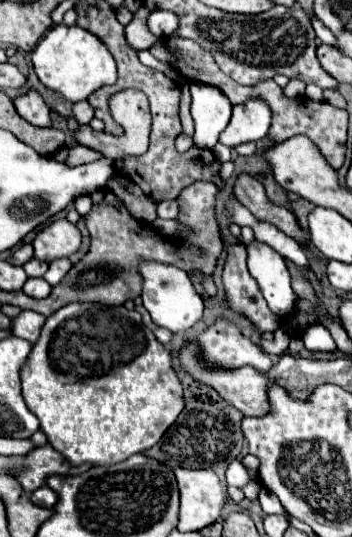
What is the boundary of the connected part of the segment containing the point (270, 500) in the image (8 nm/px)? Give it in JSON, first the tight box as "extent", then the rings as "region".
{"extent":[258,487,286,515],"region":[[[262,487],[260,495],[258,495],[258,501],[260,501],[260,507],[264,513],[280,513],[280,515],[286,515],[286,509],[280,505],[278,497],[274,493],[270,493],[268,489]]]}

